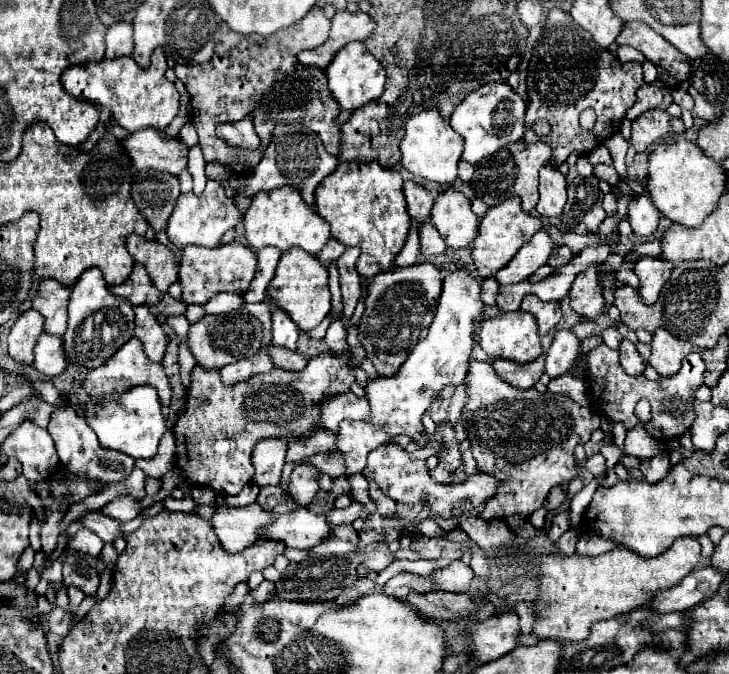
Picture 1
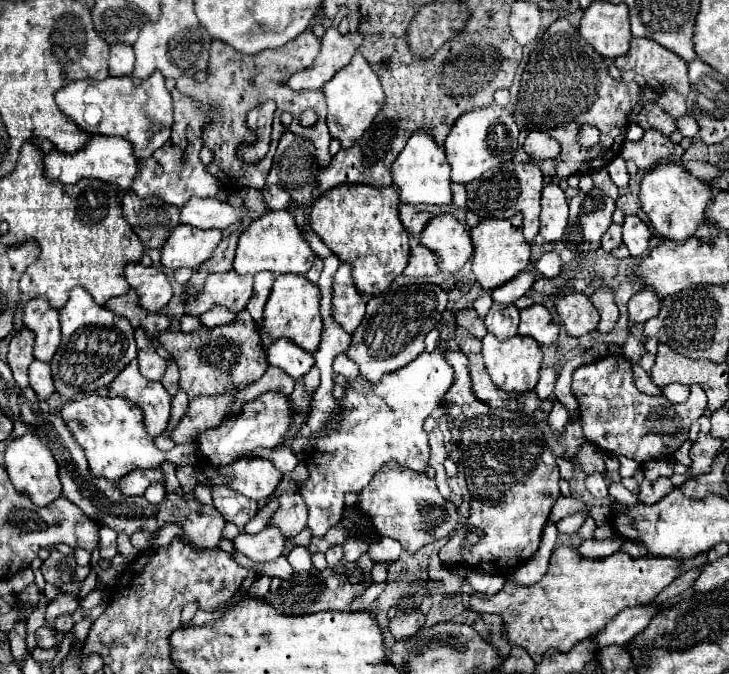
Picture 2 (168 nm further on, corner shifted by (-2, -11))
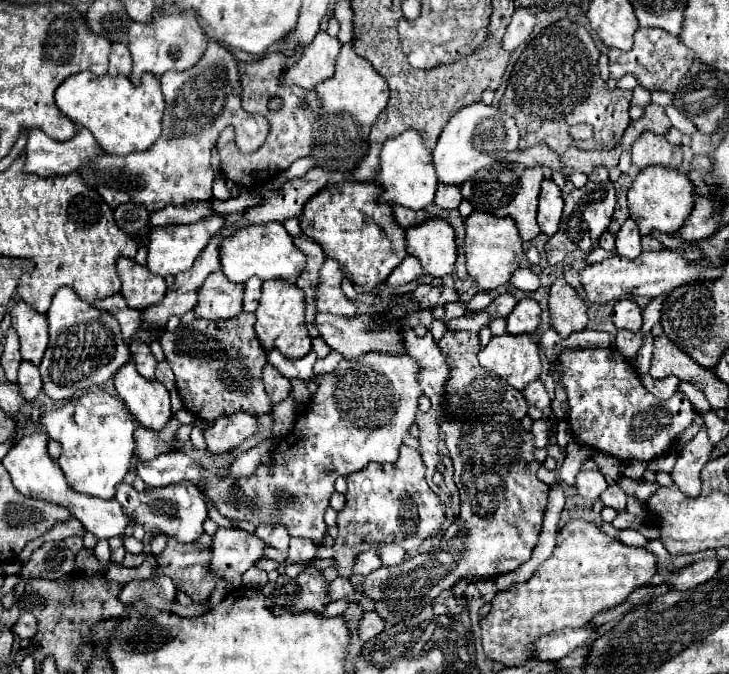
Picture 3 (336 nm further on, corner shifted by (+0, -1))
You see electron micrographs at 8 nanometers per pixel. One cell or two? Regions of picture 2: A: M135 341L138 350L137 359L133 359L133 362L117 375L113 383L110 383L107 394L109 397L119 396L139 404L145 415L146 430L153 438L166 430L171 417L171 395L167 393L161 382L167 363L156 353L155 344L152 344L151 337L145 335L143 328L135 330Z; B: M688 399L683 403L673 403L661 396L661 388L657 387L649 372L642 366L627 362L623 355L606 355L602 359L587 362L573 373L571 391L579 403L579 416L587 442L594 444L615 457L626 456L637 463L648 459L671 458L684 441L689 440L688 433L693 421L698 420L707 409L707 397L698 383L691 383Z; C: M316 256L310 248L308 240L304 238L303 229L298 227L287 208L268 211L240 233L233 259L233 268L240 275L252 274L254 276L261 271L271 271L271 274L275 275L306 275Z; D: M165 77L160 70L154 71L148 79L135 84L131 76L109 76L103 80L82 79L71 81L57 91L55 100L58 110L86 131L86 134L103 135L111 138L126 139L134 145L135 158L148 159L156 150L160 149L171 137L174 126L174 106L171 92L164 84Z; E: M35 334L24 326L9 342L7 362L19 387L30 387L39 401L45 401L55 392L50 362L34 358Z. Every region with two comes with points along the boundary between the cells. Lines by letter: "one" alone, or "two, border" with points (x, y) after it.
A: two, border (137, 359), (139, 372), (146, 379), (160, 381)
B: two, border (631, 364), (633, 384), (646, 394), (660, 396)
C: one
D: one
E: two, border (35, 360), (28, 368), (29, 386)

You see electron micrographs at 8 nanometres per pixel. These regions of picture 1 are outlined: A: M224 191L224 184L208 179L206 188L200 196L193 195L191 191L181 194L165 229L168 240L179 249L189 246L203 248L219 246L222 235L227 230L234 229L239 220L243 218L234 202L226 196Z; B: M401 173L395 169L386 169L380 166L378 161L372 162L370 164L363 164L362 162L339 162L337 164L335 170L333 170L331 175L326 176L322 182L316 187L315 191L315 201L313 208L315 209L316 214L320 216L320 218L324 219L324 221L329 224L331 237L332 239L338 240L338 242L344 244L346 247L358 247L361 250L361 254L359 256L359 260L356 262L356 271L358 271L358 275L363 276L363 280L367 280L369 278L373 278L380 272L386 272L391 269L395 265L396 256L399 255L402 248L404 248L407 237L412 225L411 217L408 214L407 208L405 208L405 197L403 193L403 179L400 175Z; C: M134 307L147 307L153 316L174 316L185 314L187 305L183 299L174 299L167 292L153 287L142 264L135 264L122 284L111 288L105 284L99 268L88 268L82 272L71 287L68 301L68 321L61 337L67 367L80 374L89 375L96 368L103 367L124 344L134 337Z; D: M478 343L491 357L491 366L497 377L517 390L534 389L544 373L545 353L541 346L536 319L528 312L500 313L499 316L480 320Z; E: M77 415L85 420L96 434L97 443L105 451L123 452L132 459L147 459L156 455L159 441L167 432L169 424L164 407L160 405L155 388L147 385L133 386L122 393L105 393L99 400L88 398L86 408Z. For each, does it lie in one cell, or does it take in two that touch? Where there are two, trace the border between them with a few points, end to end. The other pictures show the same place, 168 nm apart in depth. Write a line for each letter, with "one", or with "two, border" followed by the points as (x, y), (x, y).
A: one
B: one
C: two, border (110, 288), (112, 294), (124, 297), (133, 307)
D: two, border (543, 353), (531, 362), (526, 363), (511, 362), (502, 358), (494, 358), (492, 360)
E: one

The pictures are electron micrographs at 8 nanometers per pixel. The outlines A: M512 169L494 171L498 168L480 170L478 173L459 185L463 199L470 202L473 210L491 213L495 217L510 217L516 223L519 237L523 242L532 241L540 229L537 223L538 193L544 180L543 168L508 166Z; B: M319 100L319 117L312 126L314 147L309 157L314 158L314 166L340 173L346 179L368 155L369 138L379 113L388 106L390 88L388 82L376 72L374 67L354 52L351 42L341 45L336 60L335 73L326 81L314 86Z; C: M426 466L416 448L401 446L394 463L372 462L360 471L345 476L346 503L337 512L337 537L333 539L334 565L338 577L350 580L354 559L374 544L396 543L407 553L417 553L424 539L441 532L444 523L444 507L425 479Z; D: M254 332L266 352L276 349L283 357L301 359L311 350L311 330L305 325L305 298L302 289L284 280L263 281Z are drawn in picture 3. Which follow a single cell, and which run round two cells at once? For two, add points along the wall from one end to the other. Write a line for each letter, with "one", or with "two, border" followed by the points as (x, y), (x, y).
A: one
B: one
C: one
D: one

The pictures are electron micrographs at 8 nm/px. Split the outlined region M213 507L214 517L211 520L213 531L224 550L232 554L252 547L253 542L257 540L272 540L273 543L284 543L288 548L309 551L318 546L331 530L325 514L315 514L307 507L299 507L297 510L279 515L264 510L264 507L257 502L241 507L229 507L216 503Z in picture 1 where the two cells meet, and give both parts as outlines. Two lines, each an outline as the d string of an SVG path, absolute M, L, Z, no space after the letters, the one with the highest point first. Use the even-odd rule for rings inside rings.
M257 502L241 507L214 504L214 517L211 520L217 540L228 553L237 554L252 547L259 540L257 530L277 517Z
M307 507L273 517L257 530L259 540L280 542L288 548L309 551L329 534L331 526L325 514L315 514Z

